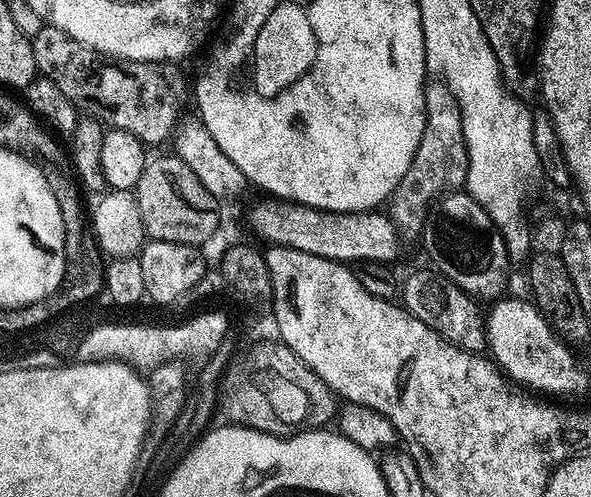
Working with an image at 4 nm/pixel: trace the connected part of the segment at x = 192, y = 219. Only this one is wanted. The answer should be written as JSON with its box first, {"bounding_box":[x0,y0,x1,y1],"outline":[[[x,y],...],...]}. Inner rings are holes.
{"bounding_box":[134,154,219,247],"outline":[[[178,154],[149,158],[134,188],[144,230],[152,239],[200,247],[218,227],[219,201],[211,195]]]}

